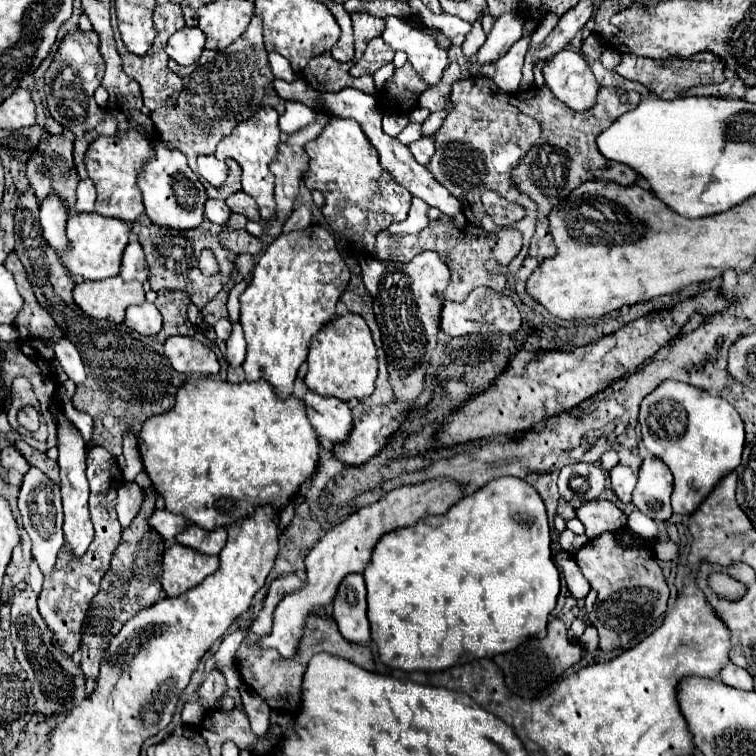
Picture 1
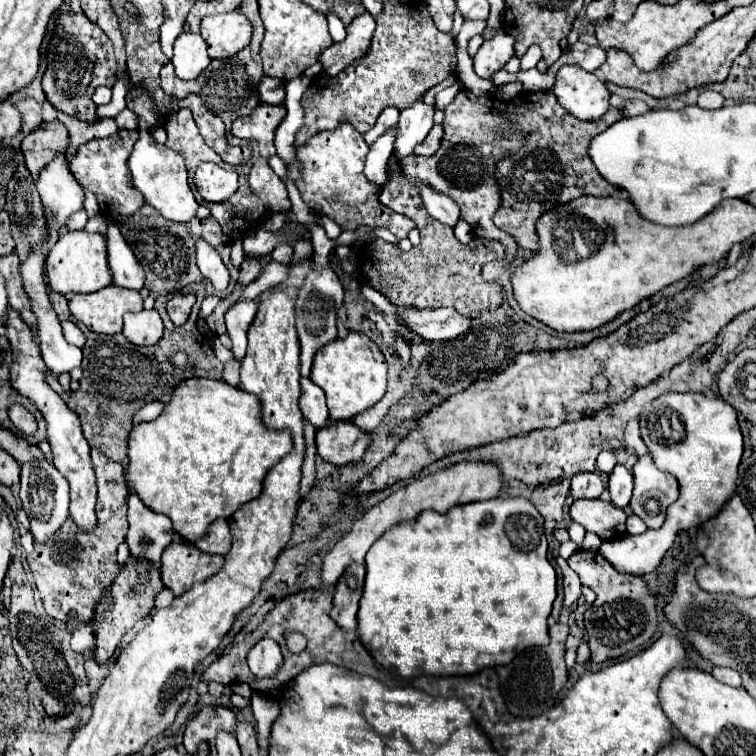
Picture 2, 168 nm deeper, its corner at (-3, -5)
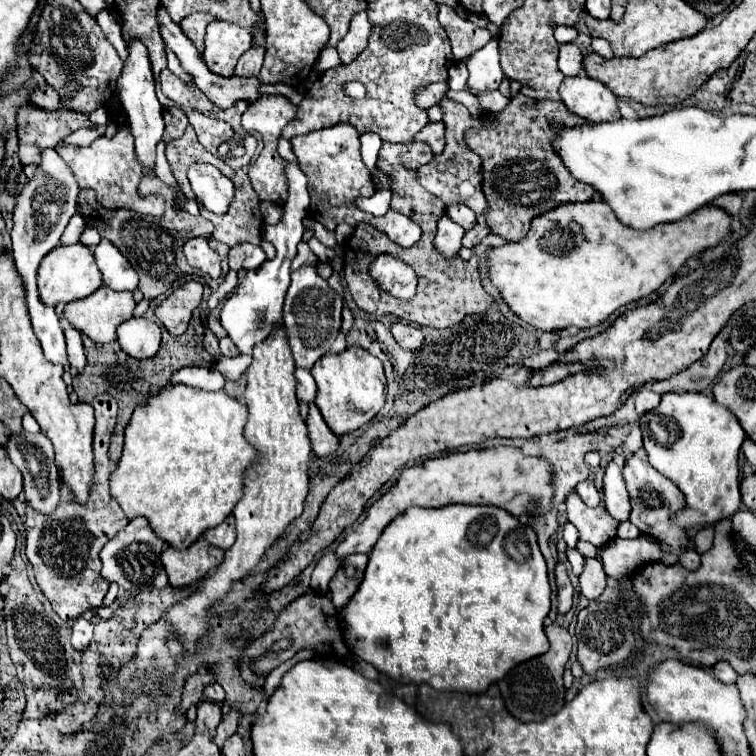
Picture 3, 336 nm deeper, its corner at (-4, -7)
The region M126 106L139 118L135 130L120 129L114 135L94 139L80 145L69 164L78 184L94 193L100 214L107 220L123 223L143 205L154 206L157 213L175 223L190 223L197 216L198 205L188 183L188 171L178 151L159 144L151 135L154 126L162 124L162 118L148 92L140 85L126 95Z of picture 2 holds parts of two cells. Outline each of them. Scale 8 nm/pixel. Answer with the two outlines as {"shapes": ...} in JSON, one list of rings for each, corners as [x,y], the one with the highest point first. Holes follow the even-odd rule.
{"shapes":[[[[140,85],[133,86],[126,95],[126,106],[139,118],[139,126],[136,127],[139,138],[127,160],[127,170],[131,173],[133,187],[142,192],[145,204],[154,206],[162,217],[175,223],[190,223],[196,218],[201,205],[194,199],[195,196],[188,185],[188,171],[183,157],[178,151],[166,147],[166,144],[156,143],[151,135],[153,127],[162,124],[162,118],[156,112],[148,92]]],[[[120,129],[114,135],[88,141],[80,145],[74,159],[69,164],[70,171],[78,184],[89,189],[96,196],[100,214],[116,223],[123,223],[126,218],[145,205],[142,192],[133,187],[131,173],[127,170],[127,160],[138,138],[137,129],[130,131]]]]}

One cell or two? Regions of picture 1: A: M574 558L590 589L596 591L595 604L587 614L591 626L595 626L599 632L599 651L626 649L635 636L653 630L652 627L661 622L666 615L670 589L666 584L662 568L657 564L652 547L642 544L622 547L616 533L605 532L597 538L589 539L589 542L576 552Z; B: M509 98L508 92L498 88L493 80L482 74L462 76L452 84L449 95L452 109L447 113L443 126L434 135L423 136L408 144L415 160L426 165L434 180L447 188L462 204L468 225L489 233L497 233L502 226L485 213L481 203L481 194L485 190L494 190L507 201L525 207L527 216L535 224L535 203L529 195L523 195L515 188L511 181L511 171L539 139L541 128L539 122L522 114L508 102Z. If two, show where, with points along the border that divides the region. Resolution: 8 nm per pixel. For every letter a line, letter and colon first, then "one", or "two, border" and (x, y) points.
A: one
B: two, border (434, 135), (434, 152), (426, 161), (426, 164)

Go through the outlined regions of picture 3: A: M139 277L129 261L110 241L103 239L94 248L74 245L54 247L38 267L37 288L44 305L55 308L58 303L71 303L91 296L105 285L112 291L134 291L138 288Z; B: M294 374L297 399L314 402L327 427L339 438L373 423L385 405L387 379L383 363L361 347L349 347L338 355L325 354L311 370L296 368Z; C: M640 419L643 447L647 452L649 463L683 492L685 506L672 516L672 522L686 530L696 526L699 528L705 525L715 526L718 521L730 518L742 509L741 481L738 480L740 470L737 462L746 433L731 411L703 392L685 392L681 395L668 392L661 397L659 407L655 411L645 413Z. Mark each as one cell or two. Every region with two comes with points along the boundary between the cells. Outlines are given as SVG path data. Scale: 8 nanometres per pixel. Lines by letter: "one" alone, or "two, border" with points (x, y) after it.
A: two, border (92, 248), (91, 252), (104, 284)
B: two, border (310, 370), (316, 385), (314, 401)
C: one

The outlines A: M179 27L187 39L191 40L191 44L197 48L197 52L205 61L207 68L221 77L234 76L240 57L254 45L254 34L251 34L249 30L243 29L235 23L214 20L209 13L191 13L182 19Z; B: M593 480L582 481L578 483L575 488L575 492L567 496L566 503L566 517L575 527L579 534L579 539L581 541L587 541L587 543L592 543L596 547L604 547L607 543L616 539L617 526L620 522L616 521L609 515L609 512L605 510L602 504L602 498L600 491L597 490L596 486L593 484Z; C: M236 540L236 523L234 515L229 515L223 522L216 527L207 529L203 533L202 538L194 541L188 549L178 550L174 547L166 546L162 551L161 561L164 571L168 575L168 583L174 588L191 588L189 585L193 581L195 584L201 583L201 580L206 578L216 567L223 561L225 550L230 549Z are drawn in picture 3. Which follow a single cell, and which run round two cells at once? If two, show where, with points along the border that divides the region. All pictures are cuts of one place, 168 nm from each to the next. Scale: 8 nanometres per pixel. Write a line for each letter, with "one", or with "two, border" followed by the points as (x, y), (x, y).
A: two, border (214, 20), (205, 28), (204, 46), (201, 56)
B: two, border (575, 491), (588, 506), (595, 507), (599, 503), (601, 504)
C: two, border (202, 538), (204, 537), (212, 544), (224, 550)

